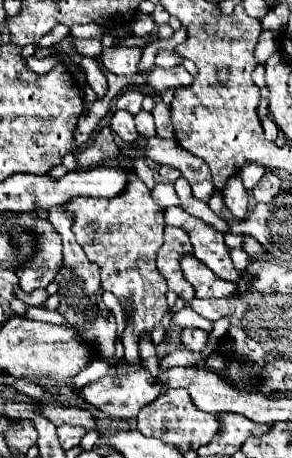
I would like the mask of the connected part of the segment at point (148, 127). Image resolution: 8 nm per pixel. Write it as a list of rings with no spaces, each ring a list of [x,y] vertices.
[[[141,110],[137,116],[135,116],[135,124],[137,124],[137,132],[143,136],[143,138],[151,138],[155,136],[155,124],[153,124],[153,116],[145,110]]]

